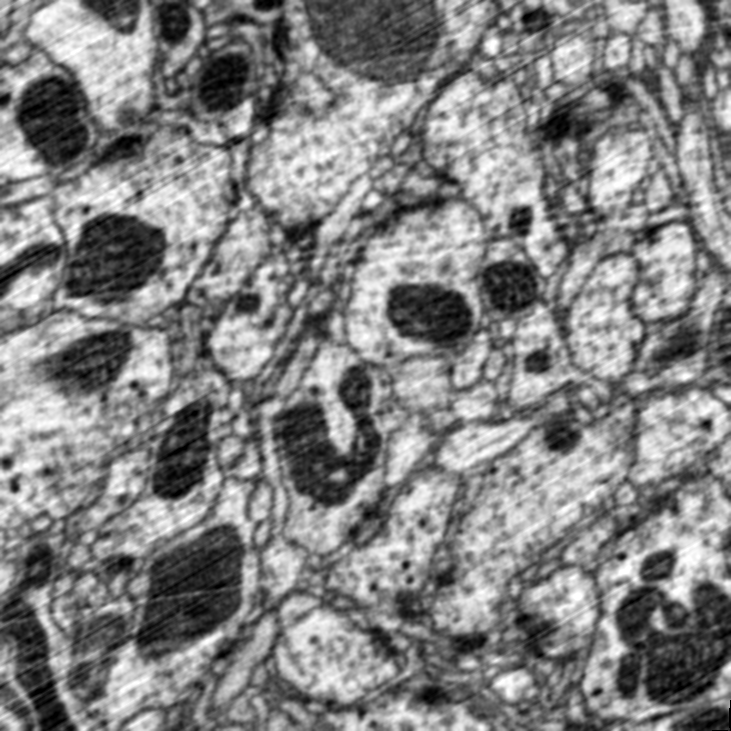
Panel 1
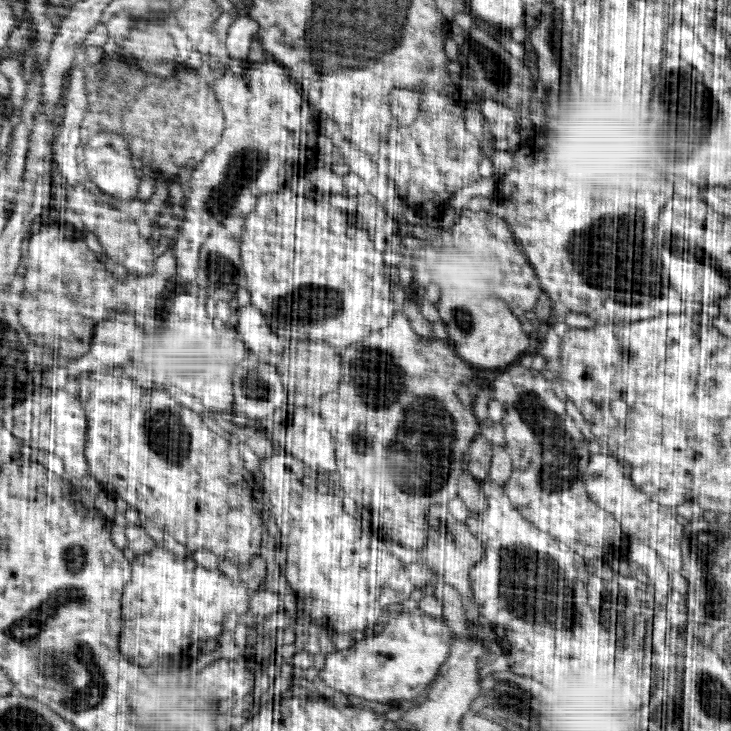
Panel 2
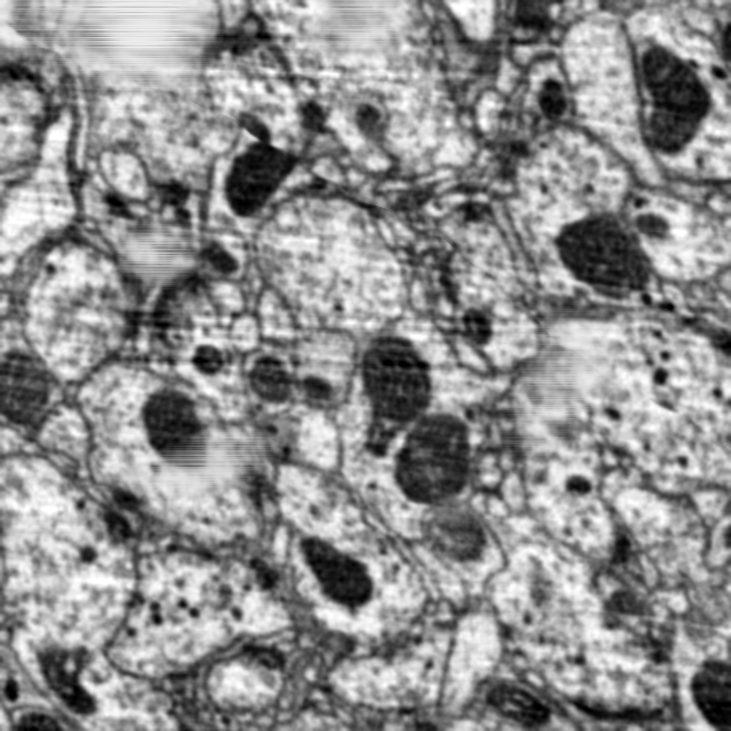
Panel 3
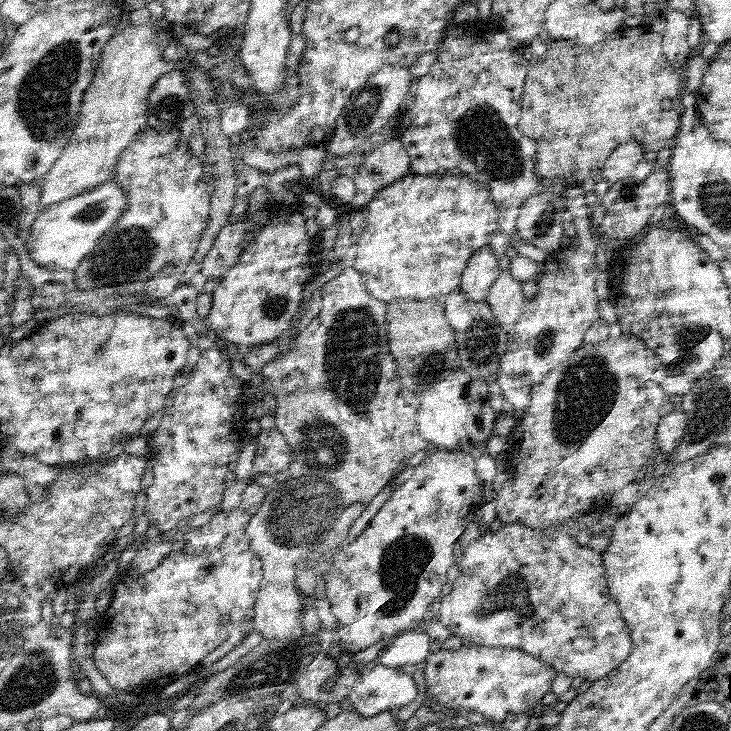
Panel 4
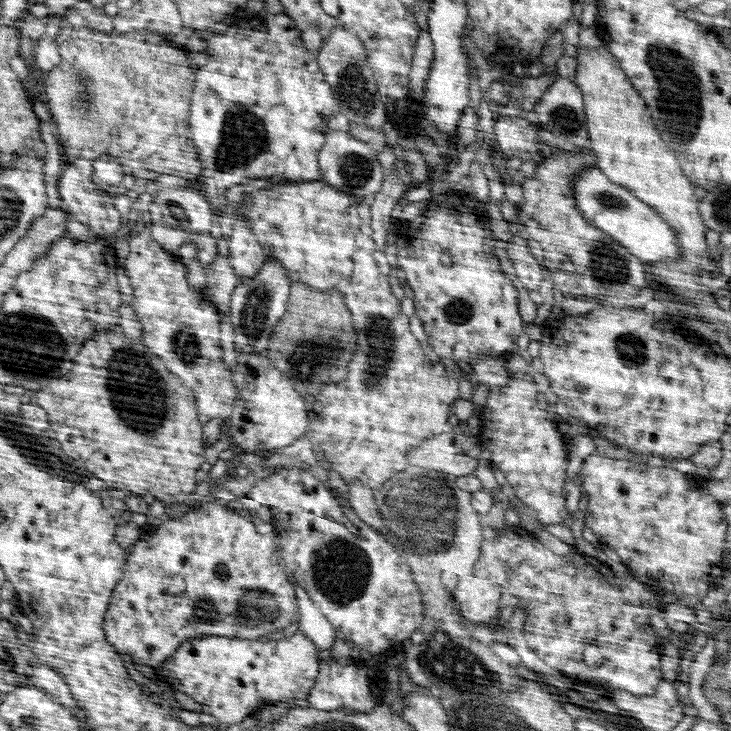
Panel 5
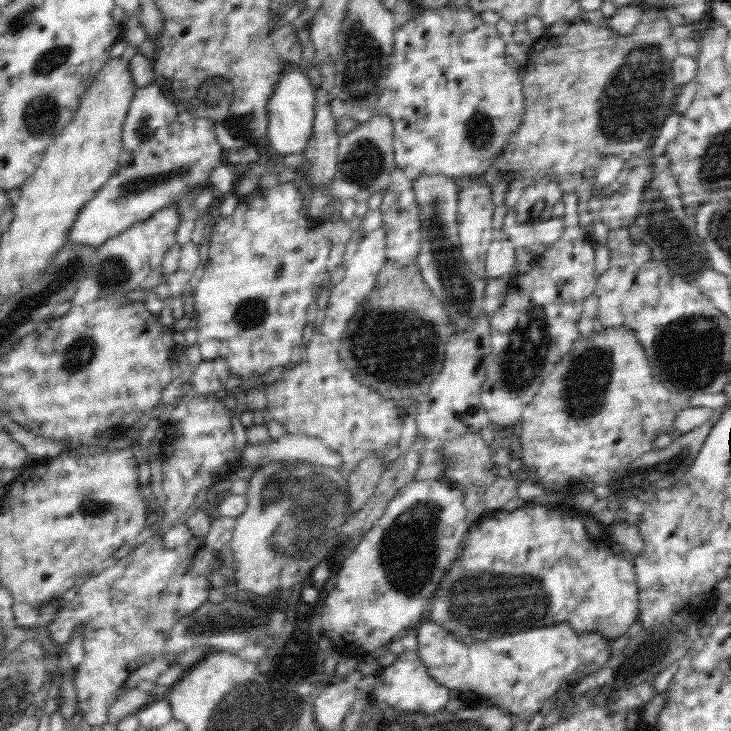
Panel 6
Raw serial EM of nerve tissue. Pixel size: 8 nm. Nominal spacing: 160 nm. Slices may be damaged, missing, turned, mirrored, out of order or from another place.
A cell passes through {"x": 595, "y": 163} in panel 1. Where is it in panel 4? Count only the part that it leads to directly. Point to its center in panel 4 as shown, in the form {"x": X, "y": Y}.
{"x": 617, "y": 167}

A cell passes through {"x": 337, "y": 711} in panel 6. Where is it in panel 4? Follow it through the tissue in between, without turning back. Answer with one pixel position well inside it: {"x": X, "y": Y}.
{"x": 298, "y": 724}

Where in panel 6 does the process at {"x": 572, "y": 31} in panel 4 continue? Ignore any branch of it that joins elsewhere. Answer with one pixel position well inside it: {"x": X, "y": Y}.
{"x": 560, "y": 4}

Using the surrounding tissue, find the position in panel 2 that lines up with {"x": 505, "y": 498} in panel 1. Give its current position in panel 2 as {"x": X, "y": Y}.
{"x": 225, "y": 498}

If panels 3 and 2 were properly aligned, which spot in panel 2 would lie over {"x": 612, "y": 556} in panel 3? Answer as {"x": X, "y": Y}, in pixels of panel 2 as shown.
{"x": 598, "y": 548}

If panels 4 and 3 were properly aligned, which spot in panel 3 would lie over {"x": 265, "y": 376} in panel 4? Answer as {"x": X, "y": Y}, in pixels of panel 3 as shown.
{"x": 488, "y": 392}

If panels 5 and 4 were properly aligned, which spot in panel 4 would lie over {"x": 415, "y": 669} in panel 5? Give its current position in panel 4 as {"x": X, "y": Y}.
{"x": 318, "y": 675}

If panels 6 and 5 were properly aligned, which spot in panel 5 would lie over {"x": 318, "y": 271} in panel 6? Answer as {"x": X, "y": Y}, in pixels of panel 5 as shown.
{"x": 400, "y": 269}

